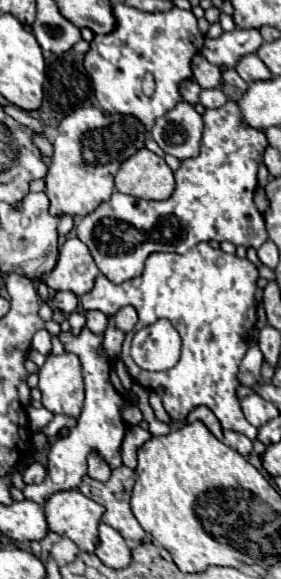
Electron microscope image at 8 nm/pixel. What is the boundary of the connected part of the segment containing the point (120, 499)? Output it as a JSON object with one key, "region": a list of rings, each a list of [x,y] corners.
{"region":[[[122,465],[112,471],[112,475],[106,483],[94,481],[88,475],[84,475],[78,489],[86,497],[90,497],[92,501],[100,503],[106,509],[102,515],[102,521],[106,525],[116,529],[126,541],[140,543],[140,541],[144,541],[146,533],[130,511],[130,495],[132,495],[134,481],[136,481],[136,473]]]}

